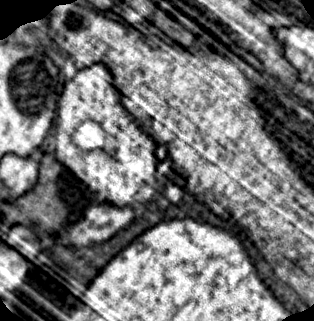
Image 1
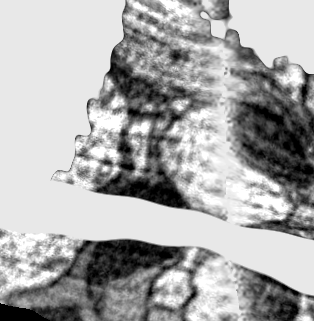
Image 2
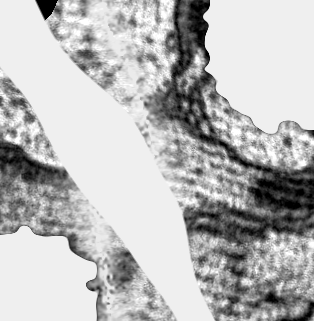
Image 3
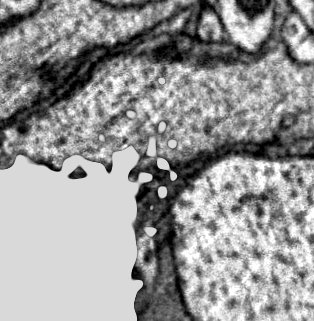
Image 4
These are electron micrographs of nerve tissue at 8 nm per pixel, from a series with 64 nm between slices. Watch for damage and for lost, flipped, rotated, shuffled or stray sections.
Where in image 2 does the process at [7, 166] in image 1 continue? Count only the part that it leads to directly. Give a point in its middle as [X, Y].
[170, 290]

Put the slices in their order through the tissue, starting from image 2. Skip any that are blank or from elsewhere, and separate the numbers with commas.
2, 3, 4, 1

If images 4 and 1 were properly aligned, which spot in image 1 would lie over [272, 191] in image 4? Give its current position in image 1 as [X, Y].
[232, 291]

